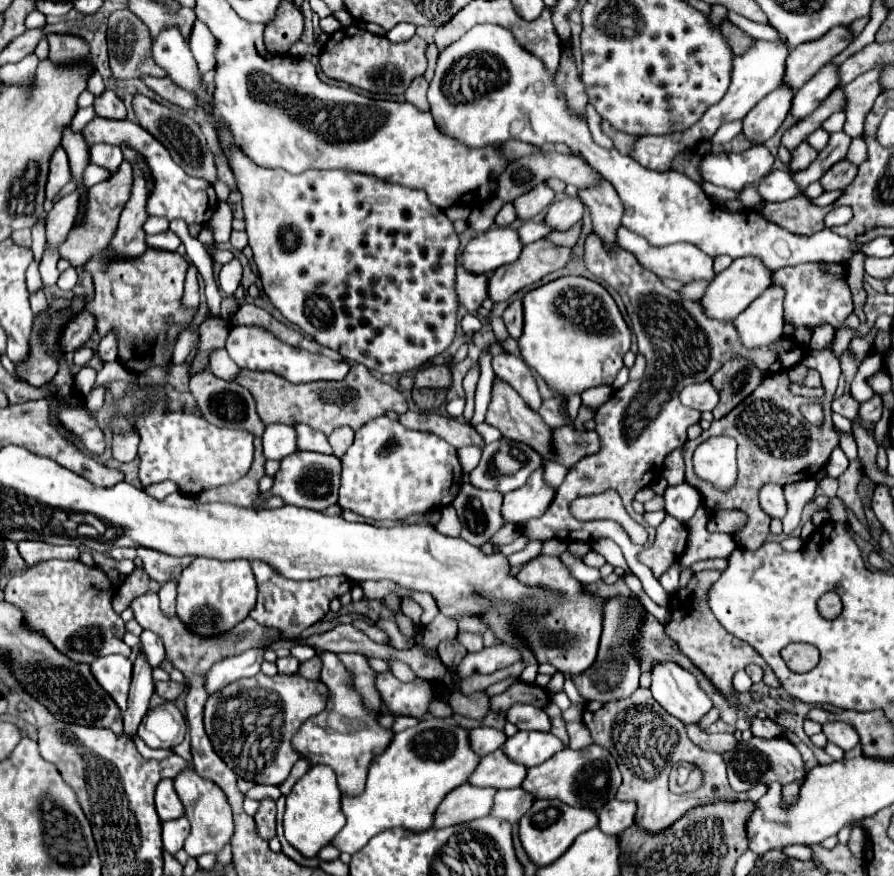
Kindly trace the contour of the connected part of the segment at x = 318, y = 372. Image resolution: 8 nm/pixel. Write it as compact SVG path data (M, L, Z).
M233 326L229 332L225 348L227 348L231 360L239 368L273 372L273 374L277 374L293 384L305 384L305 382L317 382L317 380L343 380L349 372L347 362L333 362L331 358L325 358L321 354L297 350L281 340L275 340L269 330L259 328L259 326Z

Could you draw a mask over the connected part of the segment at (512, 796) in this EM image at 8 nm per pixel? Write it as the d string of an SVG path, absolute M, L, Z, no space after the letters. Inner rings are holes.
M523 788L497 790L491 814L503 820L509 820L511 824L517 824L521 816L533 806L533 802L535 802L535 796L531 796Z

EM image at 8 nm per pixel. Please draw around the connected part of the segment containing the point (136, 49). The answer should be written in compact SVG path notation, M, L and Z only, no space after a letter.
M117 10L109 16L109 30L107 30L107 42L109 42L109 64L115 78L139 78L143 74L151 76L165 76L163 68L159 68L151 56L151 38L145 24L125 10Z

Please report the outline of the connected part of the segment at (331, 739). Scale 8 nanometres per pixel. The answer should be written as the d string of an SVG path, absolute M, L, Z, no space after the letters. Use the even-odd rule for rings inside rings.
M323 652L321 654L321 660L323 660L323 670L321 670L321 680L323 684L329 688L329 698L327 698L327 706L325 706L325 712L317 714L315 718L309 718L303 722L303 726L297 730L297 734L293 736L291 744L293 744L293 750L307 758L311 766L317 766L317 764L325 764L329 768L333 768L333 772L337 774L337 786L341 790L343 796L359 796L363 790L365 790L365 780L367 780L367 770L369 770L369 764L373 762L375 756L379 756L393 740L393 730L387 730L379 724L379 714L371 712L365 704L363 704L363 698L361 694L353 688L353 674L343 666L343 662L337 658L337 654L333 652Z

